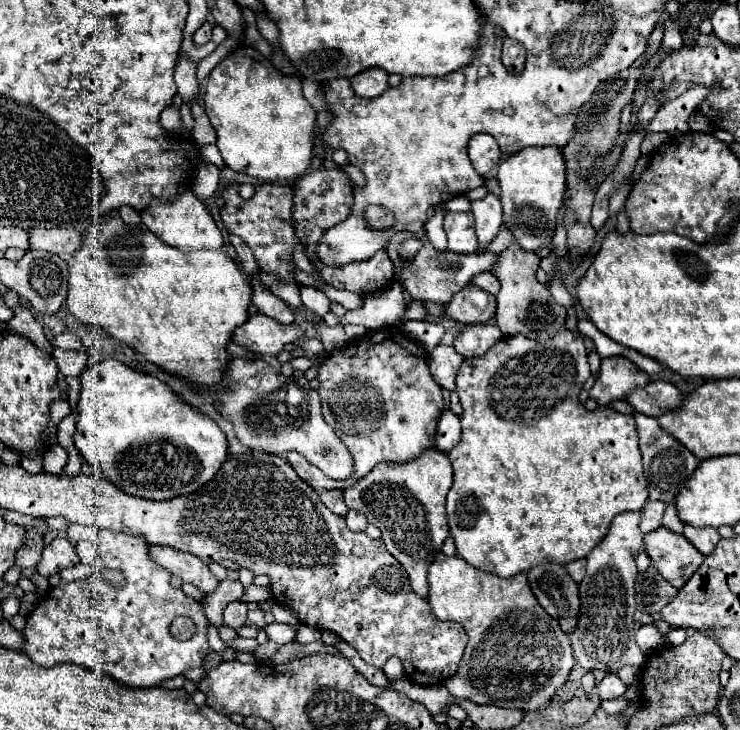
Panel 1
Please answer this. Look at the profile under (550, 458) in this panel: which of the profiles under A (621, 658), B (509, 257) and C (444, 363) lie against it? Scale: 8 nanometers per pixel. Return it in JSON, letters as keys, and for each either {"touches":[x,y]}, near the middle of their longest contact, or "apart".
{"A":{"touches":[609,526]},"B":{"touches":[535,340]},"C":{"touches":[458,372]}}

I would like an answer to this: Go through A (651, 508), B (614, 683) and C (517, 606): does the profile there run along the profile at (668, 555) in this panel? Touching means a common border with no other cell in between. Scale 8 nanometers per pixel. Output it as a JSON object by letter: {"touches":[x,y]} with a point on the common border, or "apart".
{"A":{"touches":[652,530]},"B":"apart","C":"apart"}

